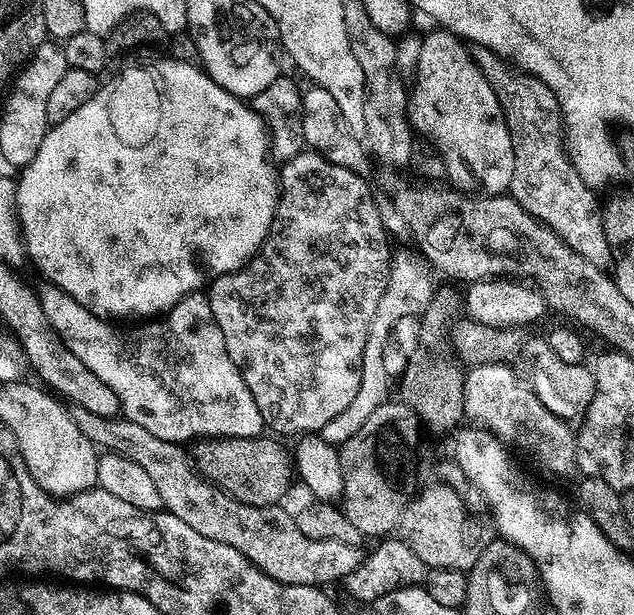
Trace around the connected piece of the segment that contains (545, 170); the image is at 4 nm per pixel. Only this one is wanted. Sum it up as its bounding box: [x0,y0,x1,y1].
[470,45,612,268]

